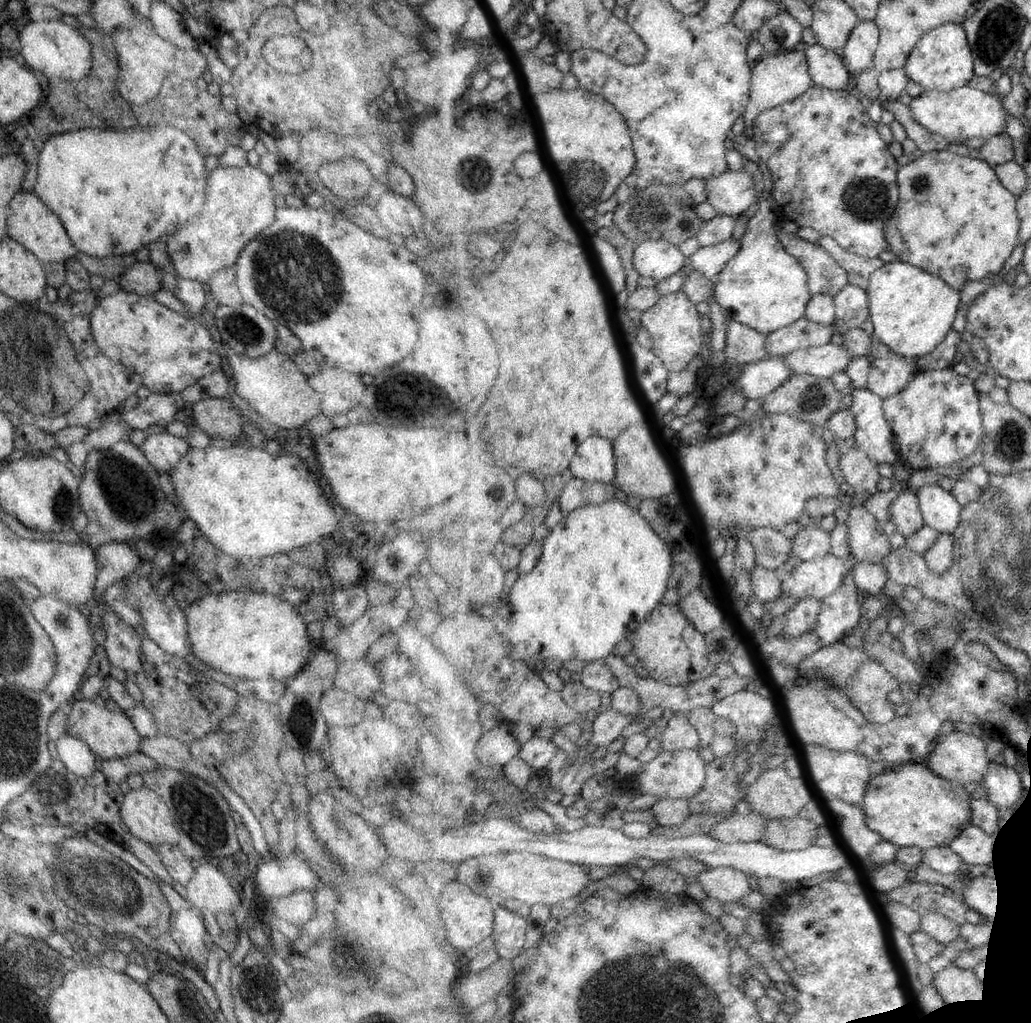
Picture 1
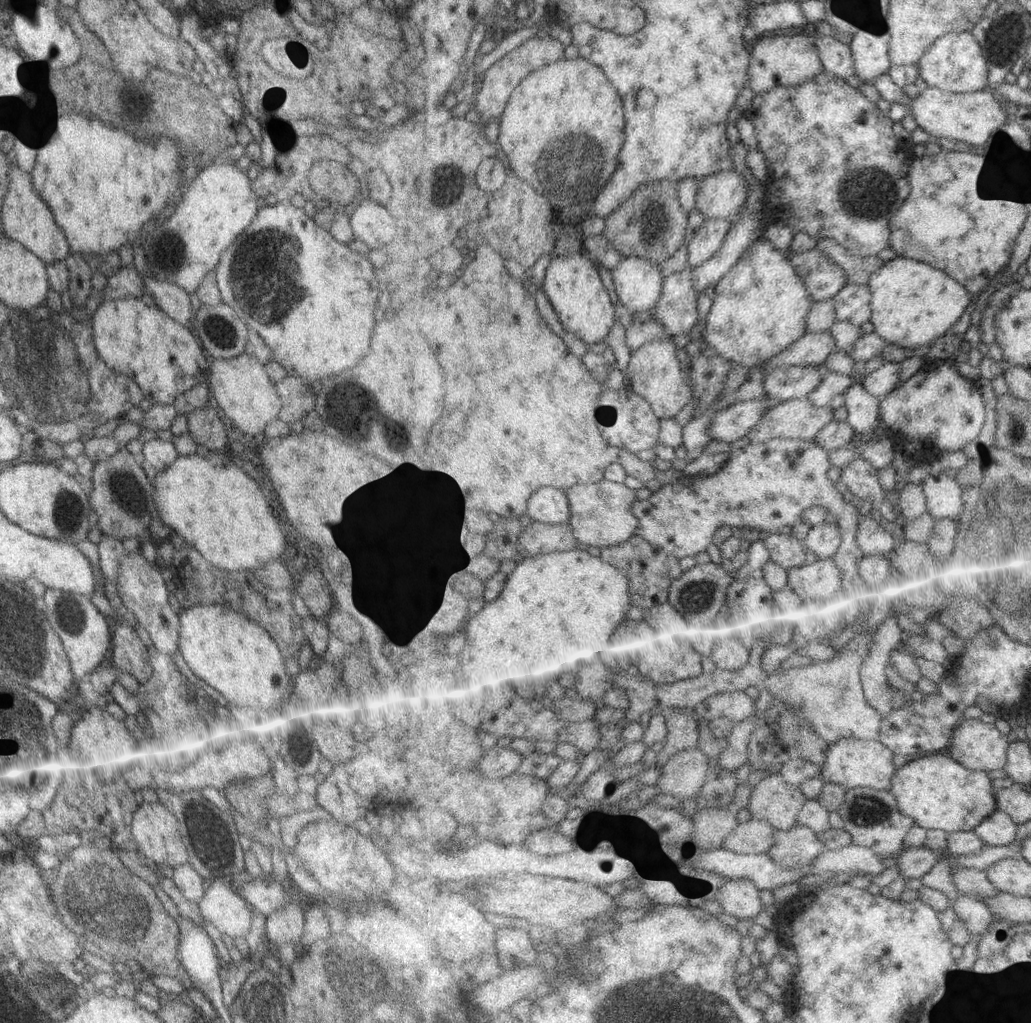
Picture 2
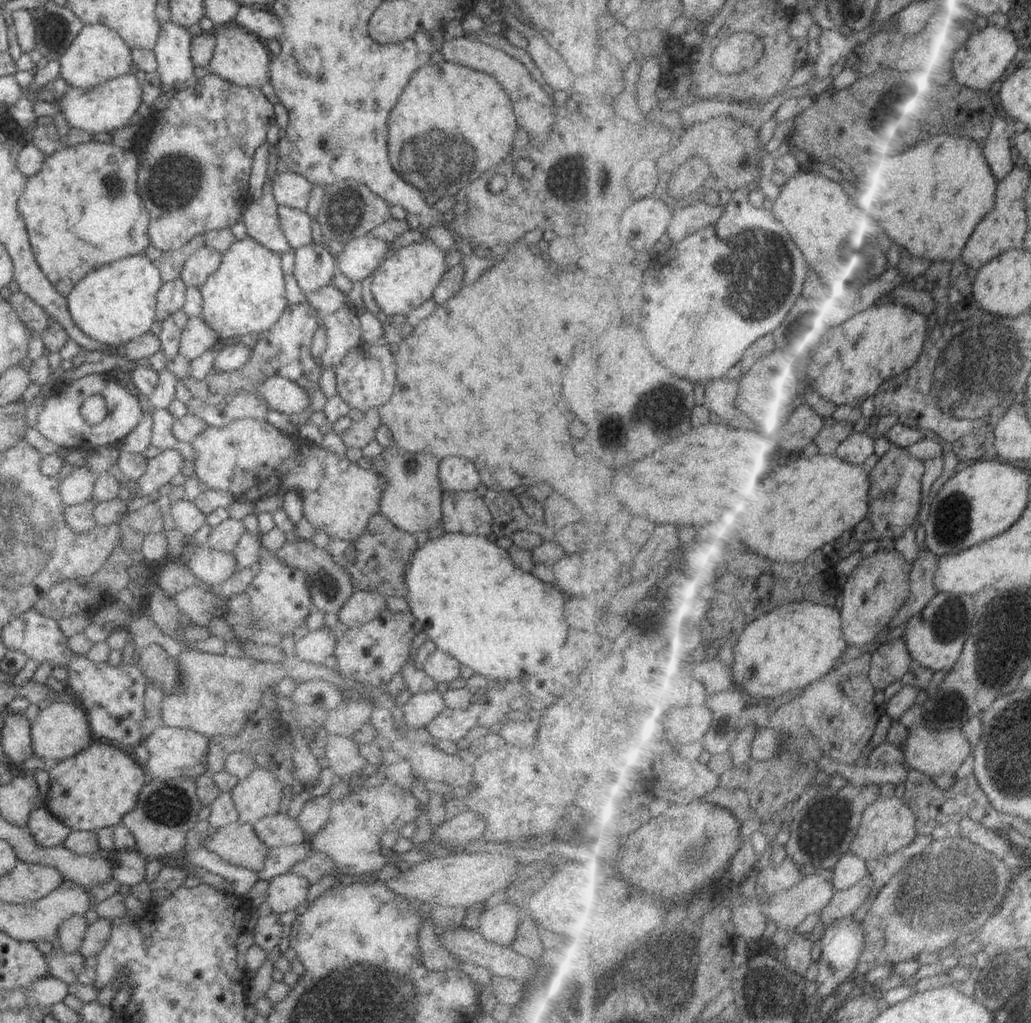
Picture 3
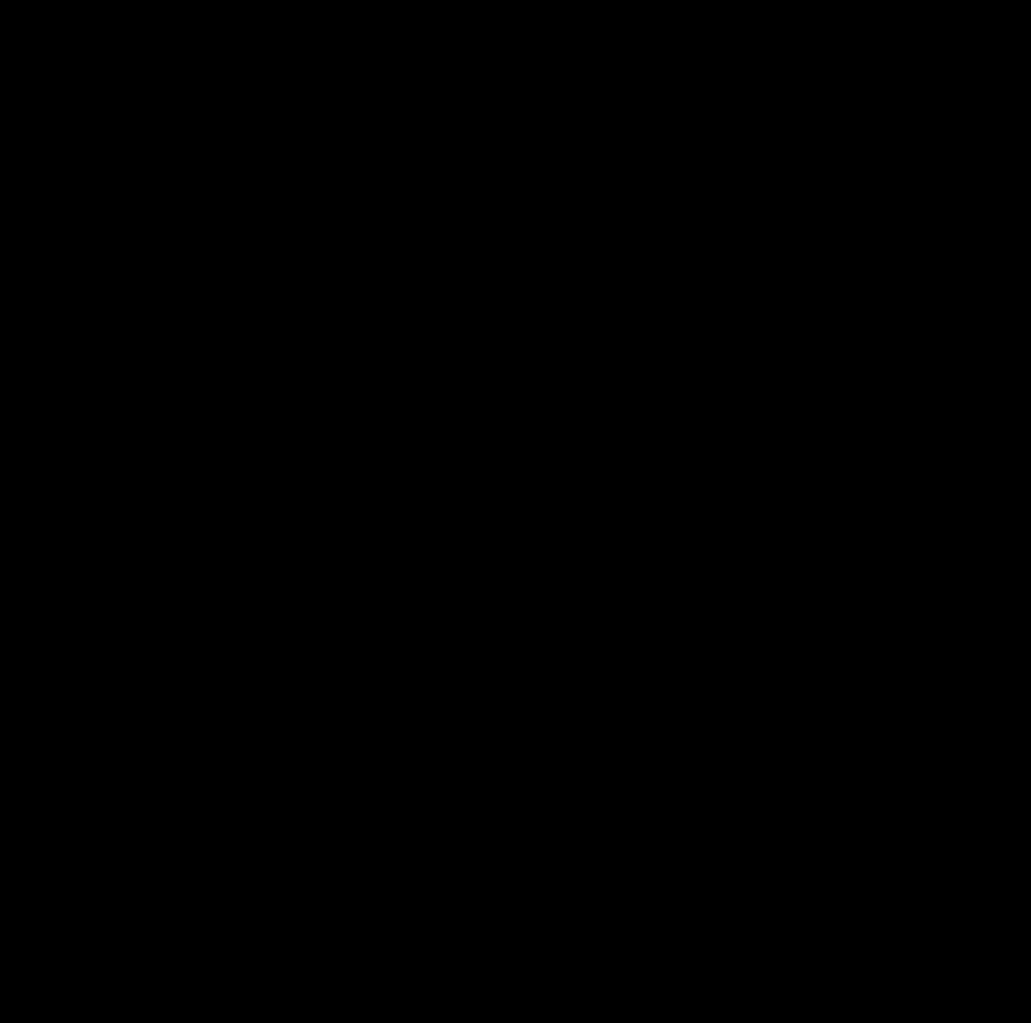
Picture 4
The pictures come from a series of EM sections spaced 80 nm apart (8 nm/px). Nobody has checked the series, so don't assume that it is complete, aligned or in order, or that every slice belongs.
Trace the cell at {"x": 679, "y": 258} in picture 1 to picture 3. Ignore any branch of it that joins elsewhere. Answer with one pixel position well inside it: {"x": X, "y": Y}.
{"x": 361, "y": 257}

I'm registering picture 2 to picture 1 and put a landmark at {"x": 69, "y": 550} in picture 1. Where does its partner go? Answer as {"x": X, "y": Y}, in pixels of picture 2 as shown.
{"x": 72, "y": 549}

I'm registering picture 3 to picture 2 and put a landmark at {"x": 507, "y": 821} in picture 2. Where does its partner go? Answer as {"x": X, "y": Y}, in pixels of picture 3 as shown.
{"x": 518, "y": 797}

